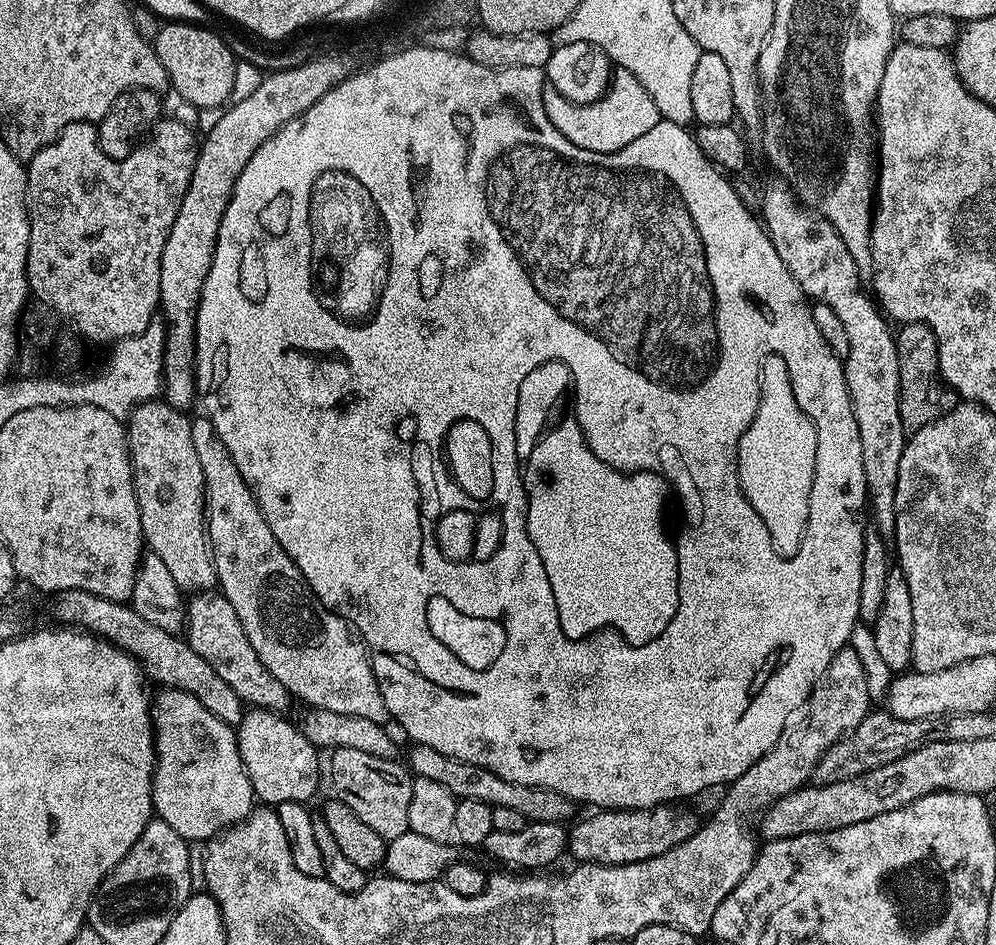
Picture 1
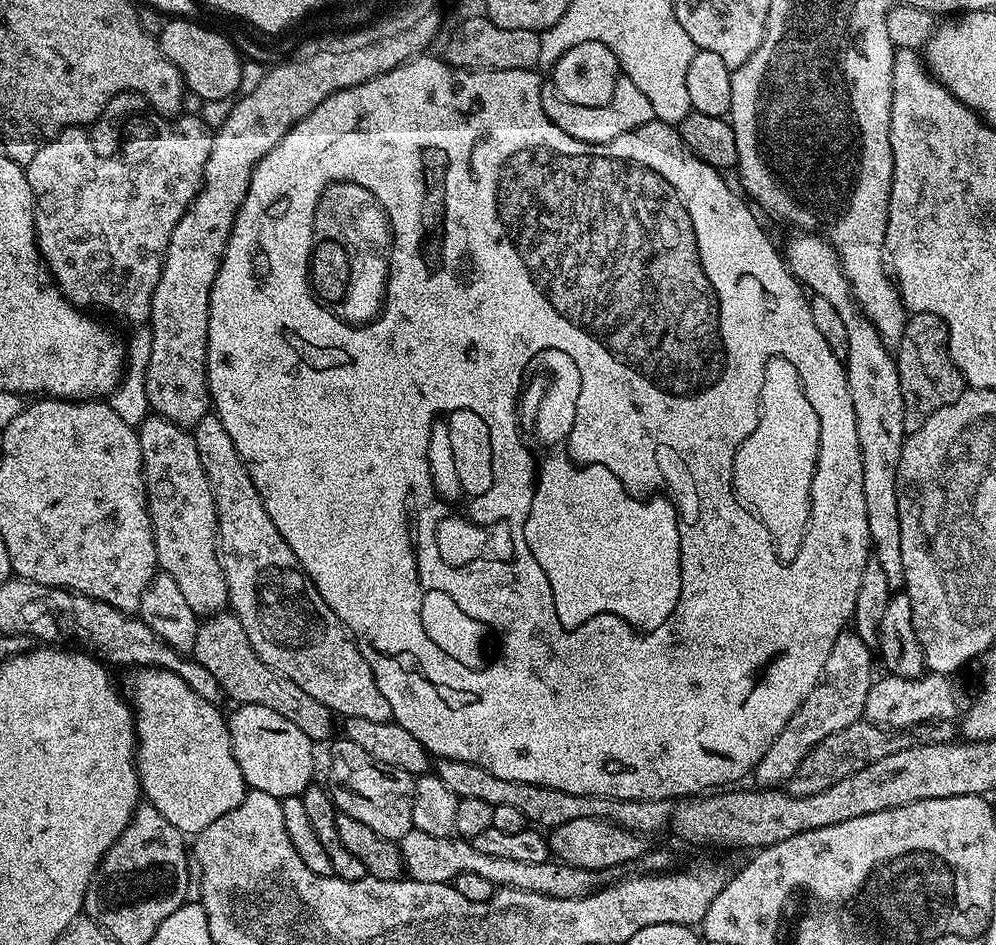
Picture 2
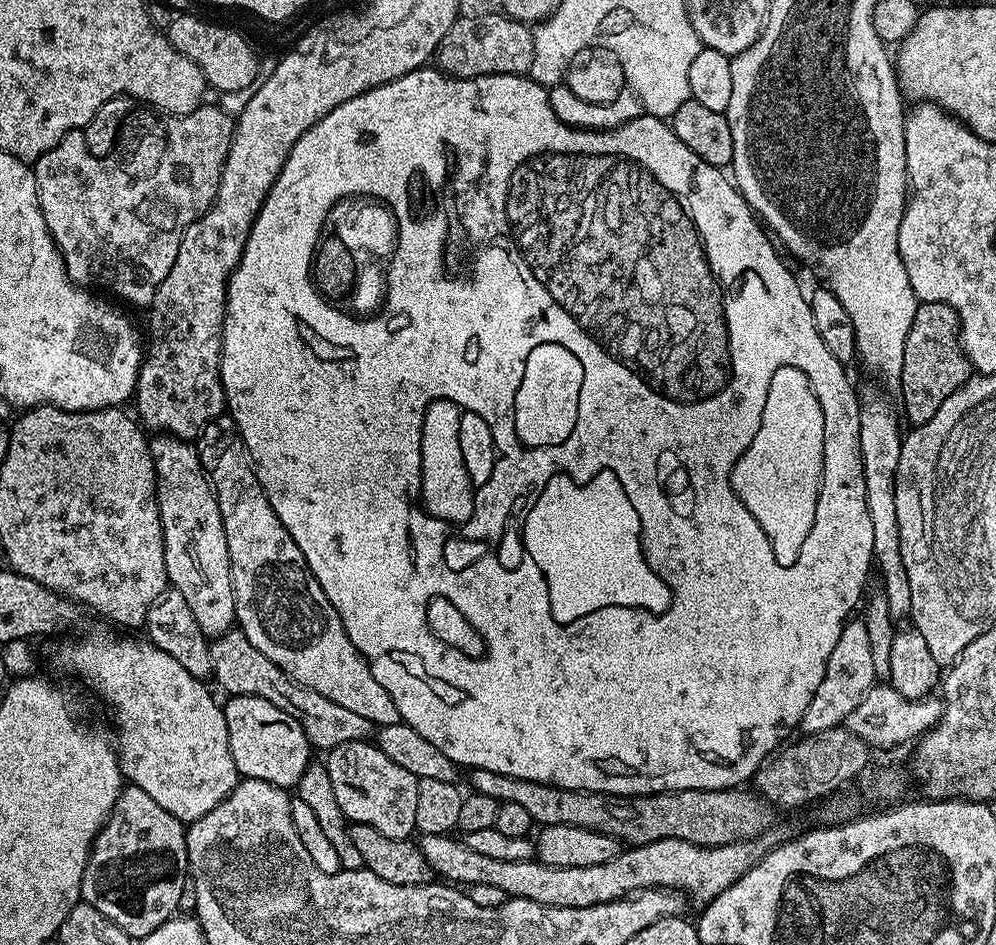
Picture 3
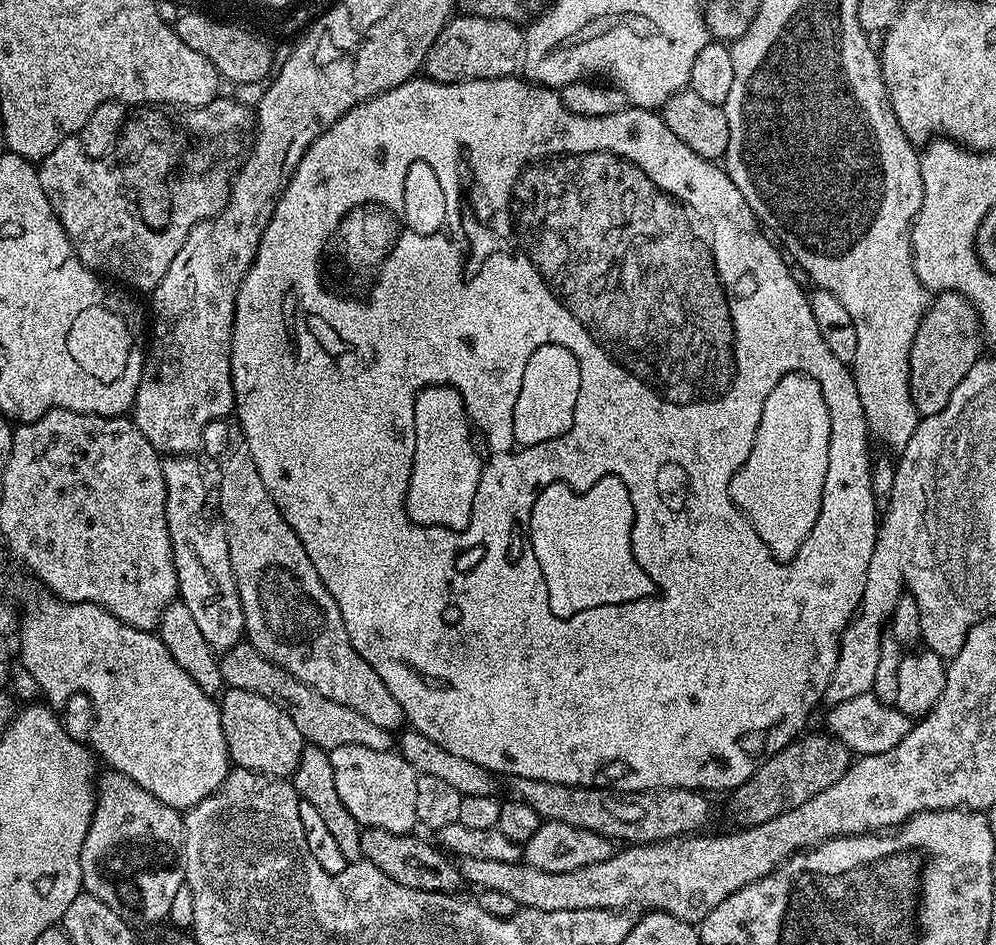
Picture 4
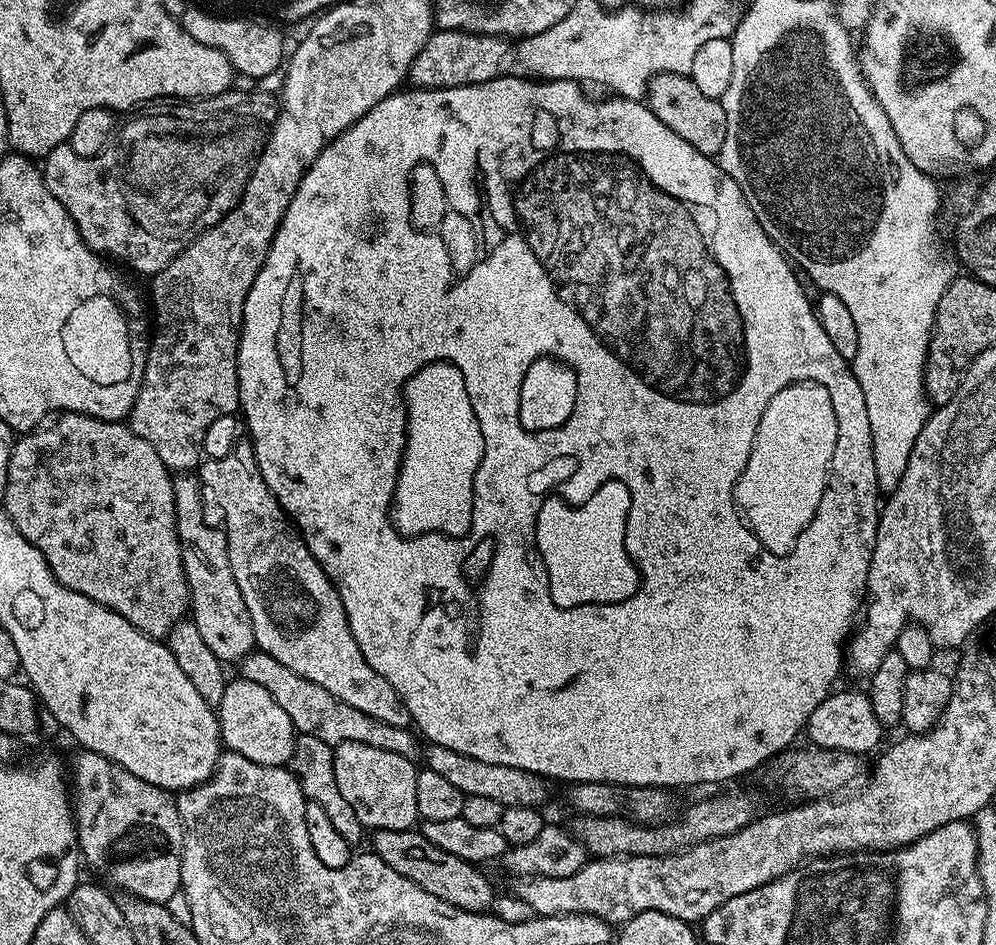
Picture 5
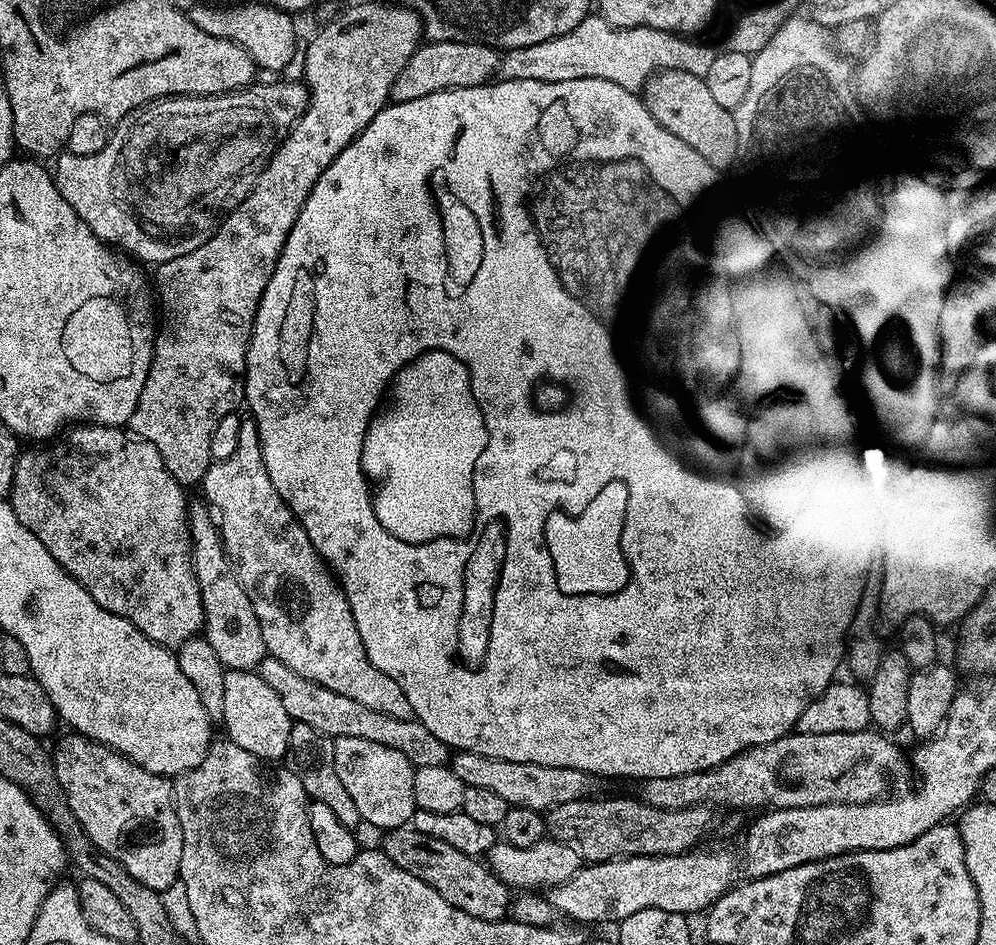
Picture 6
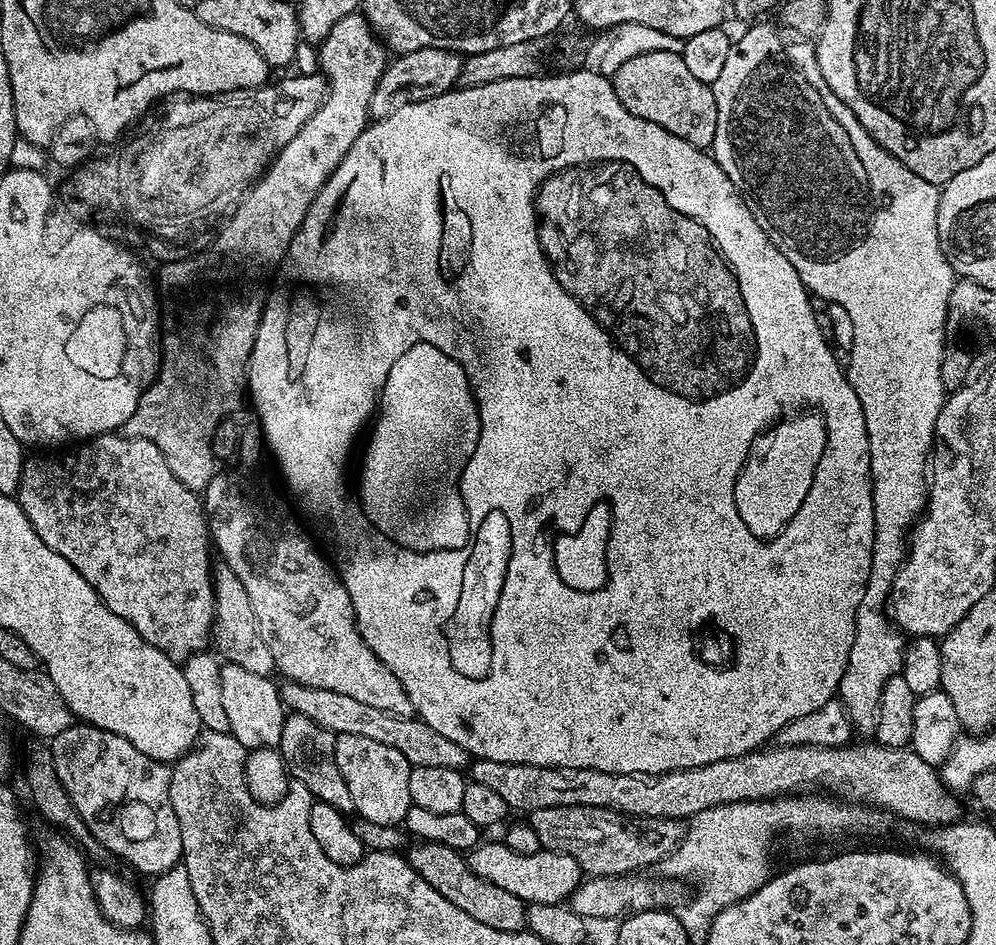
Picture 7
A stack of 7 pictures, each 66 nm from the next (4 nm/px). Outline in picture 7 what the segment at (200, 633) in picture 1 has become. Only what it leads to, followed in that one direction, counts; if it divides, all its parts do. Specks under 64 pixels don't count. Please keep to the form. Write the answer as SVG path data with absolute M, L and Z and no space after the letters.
M284 682L279 685L280 700L289 713L297 712L302 718L310 718L310 722L318 722L326 730L342 734L362 734L362 738L370 738L374 742L382 742L386 746L394 746L412 763L418 766L446 766L447 768L467 769L470 757L458 742L450 742L438 730L426 726L426 722L412 716L394 716L390 712L378 710L378 706L366 706L350 698L347 694L338 694L335 690L318 690L314 686L302 686Z

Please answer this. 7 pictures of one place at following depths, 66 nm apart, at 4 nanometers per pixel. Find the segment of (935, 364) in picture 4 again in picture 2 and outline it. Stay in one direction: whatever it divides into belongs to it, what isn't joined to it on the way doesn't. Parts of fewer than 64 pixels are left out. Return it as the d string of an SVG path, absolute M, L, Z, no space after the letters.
M914 312L905 319L902 338L894 345L894 355L898 370L898 382L902 390L905 433L922 430L922 422L926 422L926 418L938 414L938 410L942 410L942 406L950 406L950 402L954 402L957 396L961 396L965 392L964 375L956 369L948 353L948 326L943 324L934 314Z

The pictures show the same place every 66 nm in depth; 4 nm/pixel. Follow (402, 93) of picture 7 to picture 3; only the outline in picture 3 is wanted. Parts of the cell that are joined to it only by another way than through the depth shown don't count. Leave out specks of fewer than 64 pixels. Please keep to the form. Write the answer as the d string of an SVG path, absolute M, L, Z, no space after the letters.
M463 15L446 32L446 37L436 48L434 57L441 71L456 79L493 76L494 74L527 75L534 58L532 28L520 20L504 15Z

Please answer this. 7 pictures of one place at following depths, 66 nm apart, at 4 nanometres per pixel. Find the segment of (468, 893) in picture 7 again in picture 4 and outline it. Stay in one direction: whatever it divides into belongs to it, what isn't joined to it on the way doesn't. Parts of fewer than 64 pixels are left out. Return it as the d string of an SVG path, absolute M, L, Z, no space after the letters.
M361 827L362 857L370 861L386 878L394 878L398 886L410 886L423 892L459 893L462 877L457 861L445 854L435 843L427 844L419 840L416 834L394 834L381 828Z

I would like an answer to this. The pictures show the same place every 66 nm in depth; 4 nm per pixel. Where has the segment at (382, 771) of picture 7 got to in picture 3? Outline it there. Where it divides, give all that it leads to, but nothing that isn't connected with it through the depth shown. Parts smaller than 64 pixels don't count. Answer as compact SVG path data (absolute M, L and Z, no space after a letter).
M368 740L342 742L342 746L327 749L326 756L338 806L342 806L352 824L374 826L374 830L382 830L386 838L399 840L407 840L416 832L418 780L410 770L402 770L402 766L390 762L390 758Z

